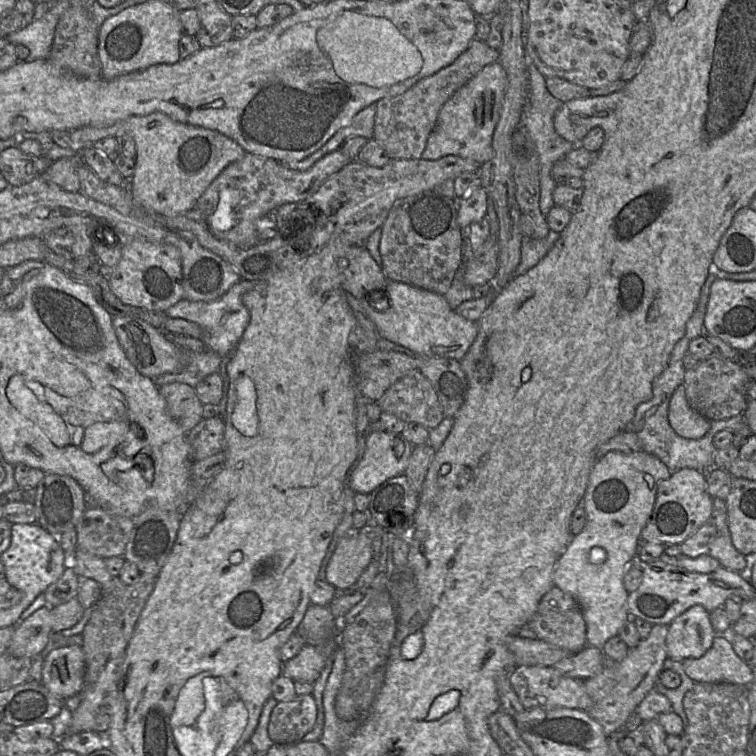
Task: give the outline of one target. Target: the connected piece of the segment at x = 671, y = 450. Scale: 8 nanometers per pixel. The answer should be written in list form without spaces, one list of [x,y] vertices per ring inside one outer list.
[[[708,274],[701,289],[698,304],[687,322],[684,336],[674,346],[668,365],[664,371],[657,376],[652,383],[652,398],[637,406],[634,418],[625,429],[636,433],[641,441],[643,450],[658,457],[672,473],[682,468],[692,468],[701,472],[708,472],[711,468],[713,468],[714,453],[717,450],[713,445],[713,438],[722,430],[739,433],[747,437],[752,435],[744,414],[739,414],[728,419],[711,420],[709,431],[700,439],[686,439],[679,436],[670,426],[668,420],[668,409],[672,394],[679,385],[683,384],[684,381],[686,369],[683,365],[683,357],[688,352],[690,342],[696,337],[704,335],[704,320],[707,312],[710,289],[716,279],[718,279],[717,276]]]

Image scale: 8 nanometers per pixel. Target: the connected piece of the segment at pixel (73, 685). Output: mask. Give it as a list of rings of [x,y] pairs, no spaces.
[[[82,645],[52,650],[44,659],[42,684],[53,694],[67,700],[80,693],[85,673]]]

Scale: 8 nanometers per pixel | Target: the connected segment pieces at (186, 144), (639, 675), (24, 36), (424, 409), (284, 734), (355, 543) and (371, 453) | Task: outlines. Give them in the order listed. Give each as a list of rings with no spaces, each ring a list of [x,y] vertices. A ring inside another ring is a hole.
[[[162,112],[132,116],[105,126],[82,127],[70,131],[69,136],[76,145],[92,146],[102,138],[122,135],[132,136],[136,144],[135,170],[129,188],[134,201],[147,210],[164,216],[175,216],[193,209],[212,181],[229,164],[240,160],[246,153],[236,141],[217,131],[175,121]]]
[[[654,624],[649,635],[641,639],[640,643],[628,650],[626,657],[616,662],[613,667],[603,670],[590,678],[583,680],[586,692],[592,704],[587,712],[598,721],[607,736],[621,729],[637,705],[653,690],[662,672],[667,656],[666,637],[668,625]]]
[[[50,9],[40,19],[33,20],[6,38],[14,45],[23,45],[29,49],[29,56],[24,60],[26,63],[48,58],[59,17]]]
[[[419,370],[396,381],[376,403],[382,411],[427,429],[435,428],[444,418],[432,384]]]
[[[312,694],[296,695],[290,701],[280,701],[271,713],[268,733],[274,743],[292,744],[301,741],[310,732],[317,719],[317,706]]]
[[[359,531],[342,538],[332,554],[326,580],[337,590],[350,588],[373,560],[372,540]]]
[[[371,432],[364,454],[350,475],[351,490],[370,494],[386,480],[403,474],[413,447],[401,433]]]

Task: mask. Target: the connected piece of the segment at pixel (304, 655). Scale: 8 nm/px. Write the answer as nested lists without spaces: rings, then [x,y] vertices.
[[[310,603],[304,618],[297,627],[297,632],[305,640],[305,644],[300,652],[284,662],[282,666],[282,674],[293,681],[315,682],[320,676],[327,659],[342,646],[342,634],[338,626],[334,626],[336,618],[332,615],[329,605],[319,606]]]

